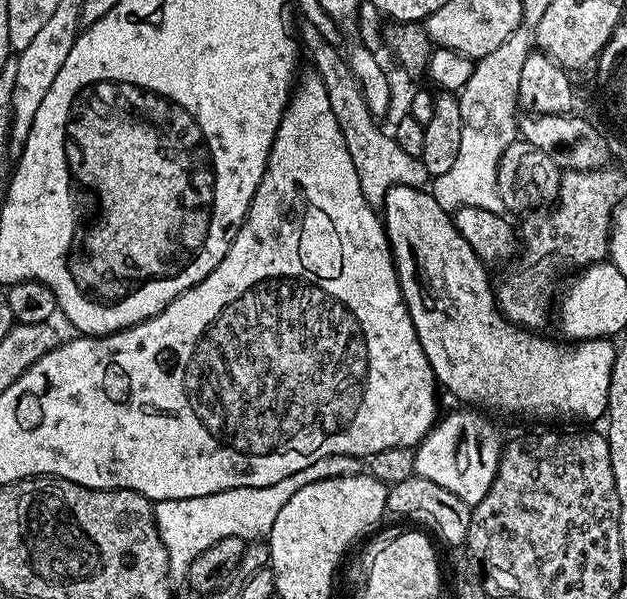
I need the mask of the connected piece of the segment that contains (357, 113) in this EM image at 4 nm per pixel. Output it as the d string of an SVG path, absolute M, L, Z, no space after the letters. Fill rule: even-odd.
M302 18L297 26L297 33L302 46L309 50L314 72L323 79L330 100L331 112L335 115L339 129L343 132L343 139L347 144L347 151L351 154L351 161L359 175L360 189L364 193L369 205L379 207L384 204L386 191L393 186L415 186L422 188L428 182L429 176L420 158L408 155L386 130L377 127L376 118L370 112L366 101L362 97L354 73L348 60L335 49L336 44L326 40L318 29L307 19Z

